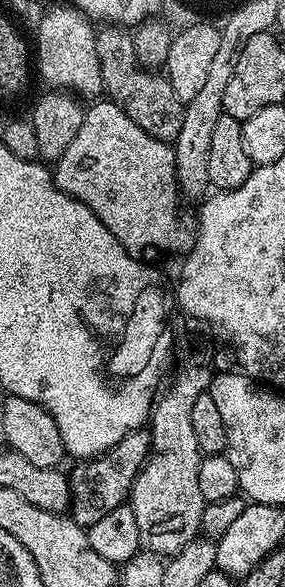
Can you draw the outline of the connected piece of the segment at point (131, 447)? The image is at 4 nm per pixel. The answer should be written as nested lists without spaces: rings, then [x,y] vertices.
[[[147,428],[130,431],[114,447],[110,447],[95,459],[84,459],[70,469],[68,487],[70,489],[70,516],[79,525],[89,526],[98,523],[102,515],[110,515],[114,507],[125,504],[132,492],[134,479],[148,459],[152,434]]]

